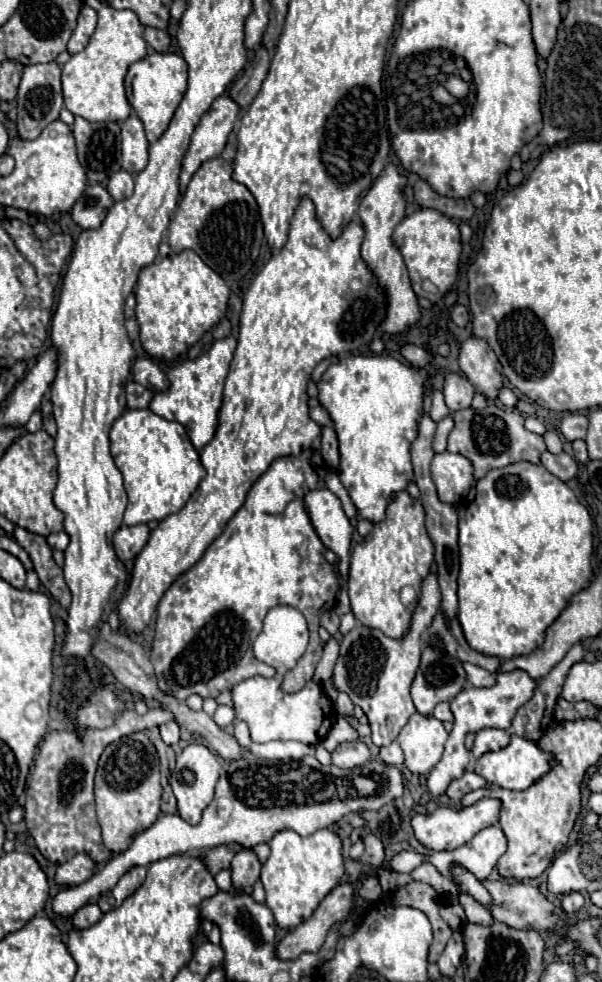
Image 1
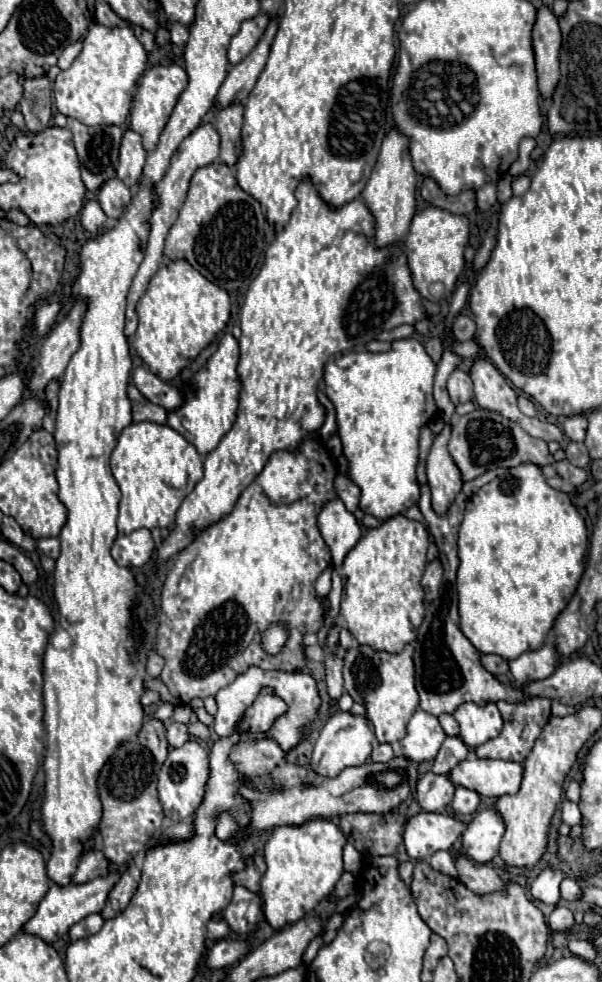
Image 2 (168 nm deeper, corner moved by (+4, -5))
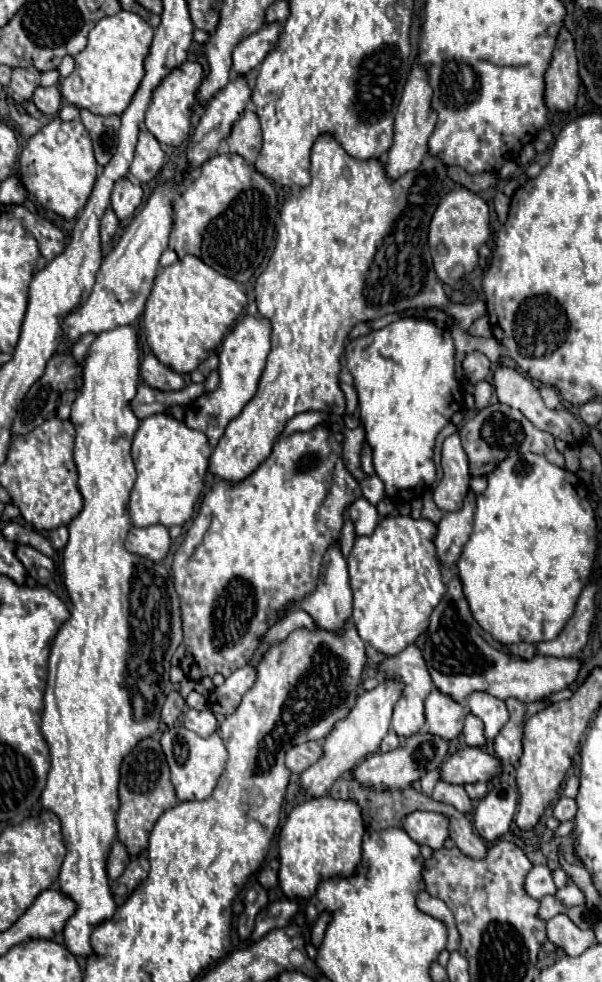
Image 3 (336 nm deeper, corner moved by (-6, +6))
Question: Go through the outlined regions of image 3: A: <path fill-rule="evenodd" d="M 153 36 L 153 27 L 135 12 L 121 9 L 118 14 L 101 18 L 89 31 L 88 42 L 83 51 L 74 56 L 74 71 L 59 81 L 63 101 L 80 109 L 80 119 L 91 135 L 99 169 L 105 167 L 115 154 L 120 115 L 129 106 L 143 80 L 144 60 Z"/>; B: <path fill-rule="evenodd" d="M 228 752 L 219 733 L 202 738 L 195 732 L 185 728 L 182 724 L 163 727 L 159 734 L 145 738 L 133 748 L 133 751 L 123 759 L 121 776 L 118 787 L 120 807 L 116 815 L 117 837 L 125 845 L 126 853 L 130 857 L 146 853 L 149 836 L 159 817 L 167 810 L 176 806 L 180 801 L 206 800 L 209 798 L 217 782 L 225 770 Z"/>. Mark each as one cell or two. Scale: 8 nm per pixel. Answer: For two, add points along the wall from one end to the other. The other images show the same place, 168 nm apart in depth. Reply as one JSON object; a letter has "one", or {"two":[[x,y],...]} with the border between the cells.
{"A":{"two":[[80,109],[86,108],[96,115],[114,114],[119,116]]},"B":{"two":[[159,734],[159,744],[169,769],[170,782],[179,801]]}}

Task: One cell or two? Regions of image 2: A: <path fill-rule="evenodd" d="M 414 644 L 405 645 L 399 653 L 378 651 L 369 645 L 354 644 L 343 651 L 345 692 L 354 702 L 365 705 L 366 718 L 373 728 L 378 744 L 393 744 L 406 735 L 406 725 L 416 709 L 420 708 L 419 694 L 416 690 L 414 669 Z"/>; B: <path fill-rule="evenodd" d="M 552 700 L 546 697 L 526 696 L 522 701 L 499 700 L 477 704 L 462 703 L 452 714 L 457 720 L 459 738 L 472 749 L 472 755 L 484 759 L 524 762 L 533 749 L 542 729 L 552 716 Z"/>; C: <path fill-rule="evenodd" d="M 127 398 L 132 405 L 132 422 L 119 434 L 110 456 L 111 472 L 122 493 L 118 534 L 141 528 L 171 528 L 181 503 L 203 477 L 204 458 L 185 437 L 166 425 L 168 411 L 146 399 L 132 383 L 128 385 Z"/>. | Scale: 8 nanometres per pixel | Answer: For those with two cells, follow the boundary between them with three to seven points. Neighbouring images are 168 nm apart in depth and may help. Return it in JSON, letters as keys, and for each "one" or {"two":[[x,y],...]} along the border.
{"A":"one","B":{"two":[[496,702],[503,722],[501,730],[496,736],[488,738],[472,749]]},"C":{"two":[[132,422],[149,420],[165,424]]}}

